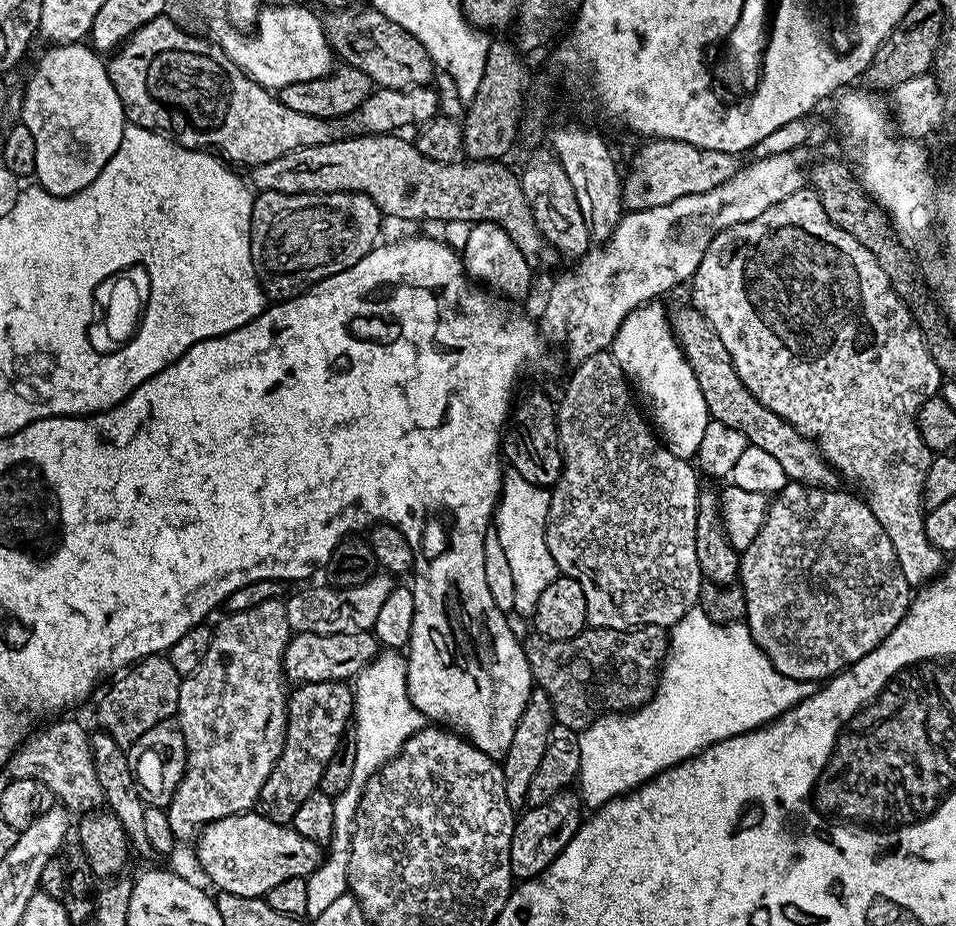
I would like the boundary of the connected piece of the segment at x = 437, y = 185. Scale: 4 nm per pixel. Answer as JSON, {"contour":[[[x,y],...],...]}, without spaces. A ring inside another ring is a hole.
{"contour":[[[352,134],[347,138],[337,138],[319,144],[318,146],[310,146],[309,148],[299,148],[293,152],[282,154],[282,158],[274,158],[274,162],[266,162],[265,164],[257,164],[251,169],[251,183],[255,185],[260,192],[281,192],[282,194],[302,194],[303,192],[361,192],[372,199],[377,206],[380,207],[381,213],[385,217],[393,216],[396,220],[468,220],[467,222],[479,222],[485,220],[491,224],[502,226],[502,230],[506,230],[506,234],[510,234],[510,242],[514,242],[514,246],[518,246],[518,250],[522,250],[522,258],[526,258],[526,262],[533,266],[539,264],[552,264],[558,260],[557,253],[554,251],[548,239],[538,230],[538,226],[534,222],[534,214],[530,202],[524,196],[524,191],[520,185],[520,176],[512,173],[507,168],[507,163],[497,162],[494,160],[474,160],[469,159],[468,164],[460,164],[461,162],[453,162],[450,164],[439,164],[437,160],[432,160],[429,156],[424,156],[417,150],[415,143],[411,139],[403,140],[400,134]]]}

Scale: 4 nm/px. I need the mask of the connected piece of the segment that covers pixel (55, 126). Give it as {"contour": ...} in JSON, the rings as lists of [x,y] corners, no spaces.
{"contour":[[[87,43],[62,44],[49,49],[37,62],[24,88],[24,105],[20,108],[19,119],[26,130],[34,134],[35,183],[52,196],[72,196],[90,186],[90,182],[102,174],[106,162],[114,157],[114,152],[122,142],[126,117],[118,90],[114,90],[108,77],[105,61]]]}

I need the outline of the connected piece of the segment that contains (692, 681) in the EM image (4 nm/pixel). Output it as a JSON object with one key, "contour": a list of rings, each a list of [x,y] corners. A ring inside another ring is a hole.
{"contour":[[[699,606],[694,607],[682,614],[678,623],[671,625],[668,655],[660,669],[655,694],[642,707],[623,714],[600,716],[579,733],[578,795],[583,807],[595,810],[606,802],[619,800],[648,780],[653,780],[660,772],[692,759],[711,744],[763,728],[809,695],[810,688],[805,681],[786,678],[786,674],[772,665],[770,658],[766,658],[766,654],[754,642],[747,623],[715,624]]]}

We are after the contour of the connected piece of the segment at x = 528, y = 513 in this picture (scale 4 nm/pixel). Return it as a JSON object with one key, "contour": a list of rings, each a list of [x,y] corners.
{"contour":[[[515,474],[505,475],[504,484],[500,487],[494,531],[498,534],[498,542],[502,542],[502,547],[506,549],[506,558],[510,561],[510,571],[514,578],[514,608],[504,616],[506,626],[519,641],[529,635],[530,624],[527,618],[532,616],[538,606],[538,598],[542,598],[546,586],[550,586],[550,582],[554,582],[558,575],[554,558],[550,558],[550,550],[546,546],[551,501],[552,493],[549,489],[526,482],[526,478]]]}

